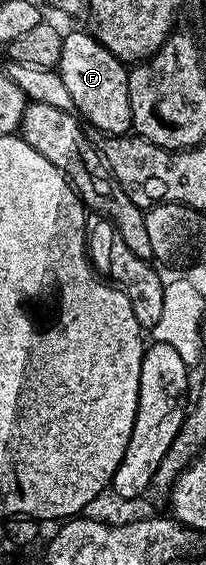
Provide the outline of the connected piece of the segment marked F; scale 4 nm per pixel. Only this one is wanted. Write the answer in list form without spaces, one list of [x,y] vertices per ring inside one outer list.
[[[88,30],[73,31],[62,38],[56,70],[63,85],[67,85],[67,93],[71,93],[71,101],[75,101],[77,115],[85,123],[95,125],[106,135],[124,135],[132,128],[126,64],[114,57]]]

